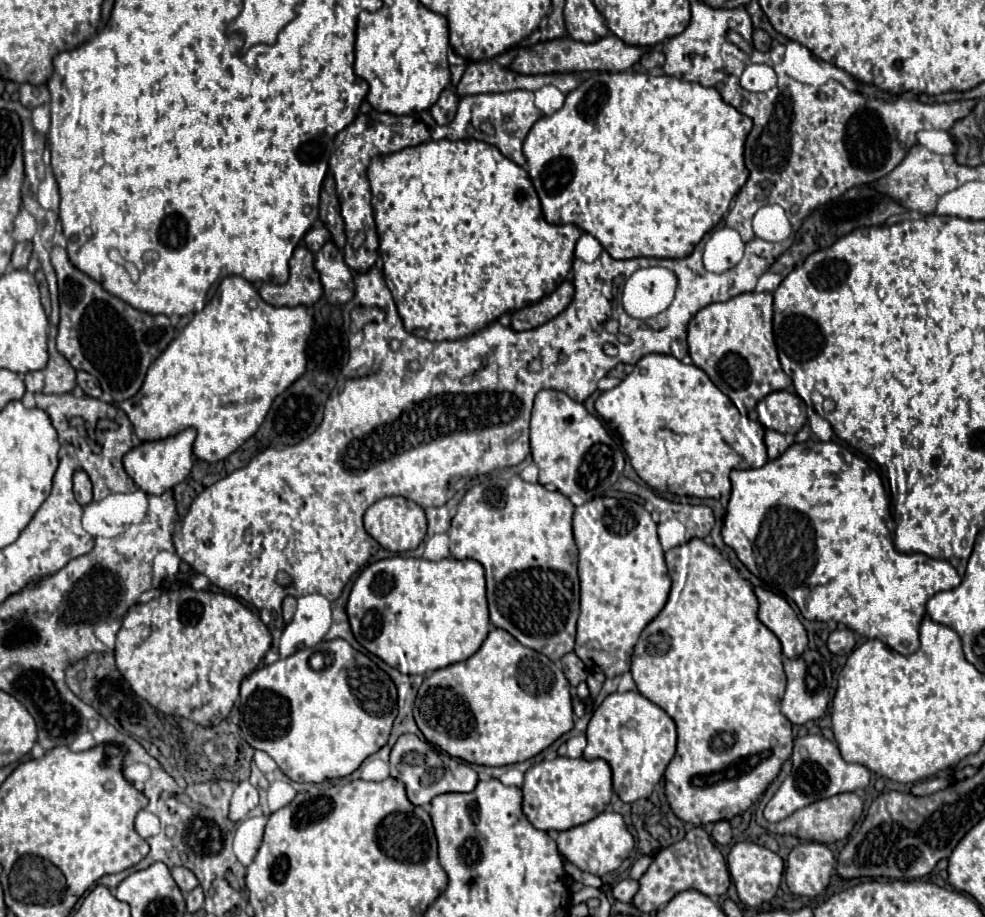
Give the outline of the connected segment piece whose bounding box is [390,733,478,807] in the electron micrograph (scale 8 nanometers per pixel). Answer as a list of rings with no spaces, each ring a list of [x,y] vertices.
[[[412,733],[400,735],[400,739],[396,741],[396,745],[392,747],[392,753],[390,753],[390,775],[406,785],[410,803],[414,803],[418,807],[428,807],[430,801],[442,793],[470,793],[476,789],[476,783],[478,783],[478,773],[468,763],[454,759],[448,753],[438,751],[438,757],[436,757],[438,765],[430,767],[428,757],[434,753],[436,753],[436,749],[430,743],[420,741]]]

